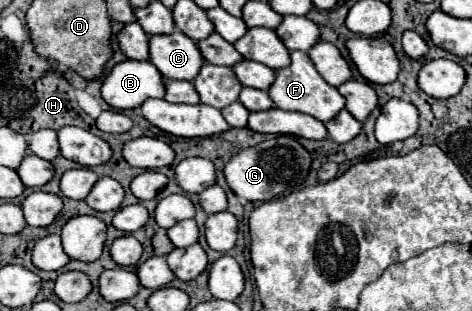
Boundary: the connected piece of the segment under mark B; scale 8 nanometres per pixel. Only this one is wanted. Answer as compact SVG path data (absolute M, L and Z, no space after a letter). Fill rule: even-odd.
M127 59L103 79L101 95L115 109L135 109L151 97L165 97L165 77L149 61Z

